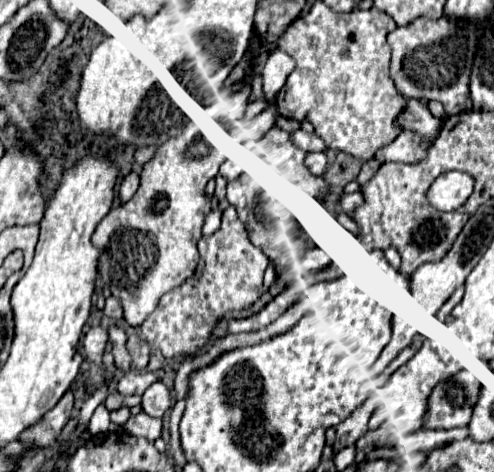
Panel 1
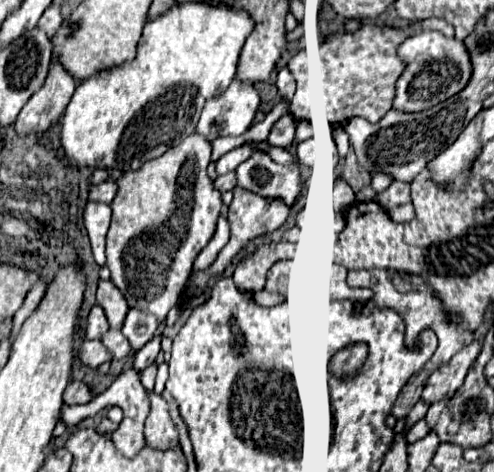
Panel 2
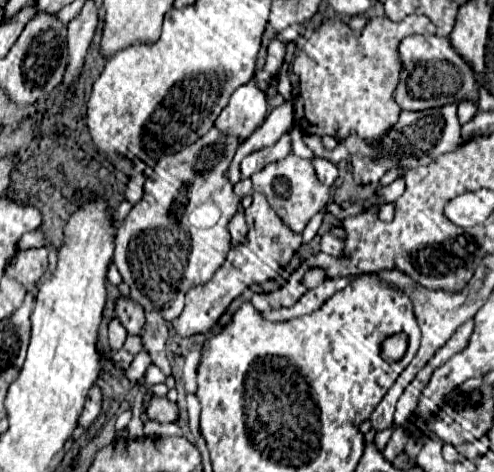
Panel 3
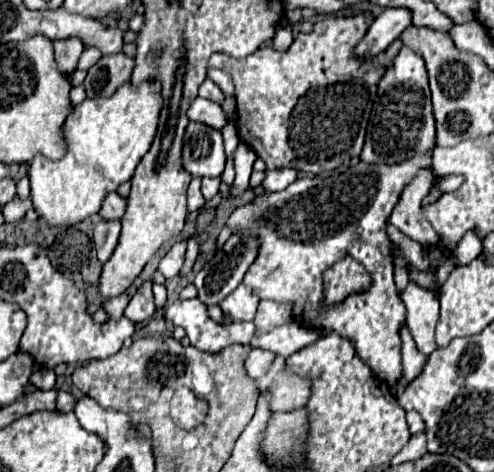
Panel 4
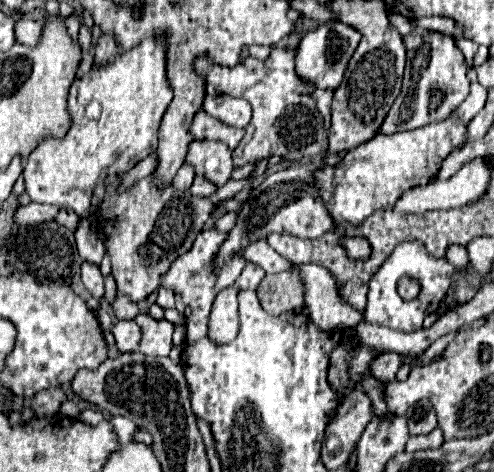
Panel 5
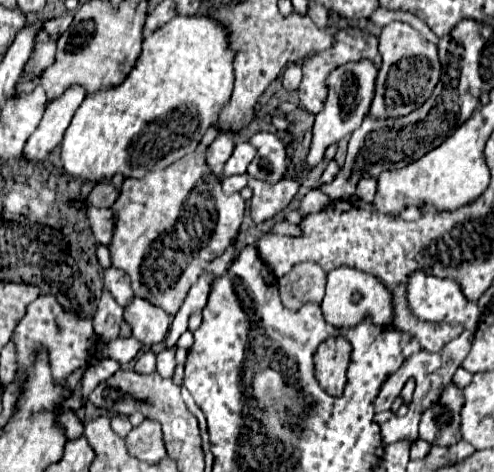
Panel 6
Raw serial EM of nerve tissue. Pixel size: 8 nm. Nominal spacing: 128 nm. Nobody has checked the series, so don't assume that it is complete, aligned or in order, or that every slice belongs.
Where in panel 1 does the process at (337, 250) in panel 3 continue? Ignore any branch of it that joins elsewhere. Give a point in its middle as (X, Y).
(317, 259)

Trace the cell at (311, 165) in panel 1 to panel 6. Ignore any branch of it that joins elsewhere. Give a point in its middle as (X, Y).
(351, 87)

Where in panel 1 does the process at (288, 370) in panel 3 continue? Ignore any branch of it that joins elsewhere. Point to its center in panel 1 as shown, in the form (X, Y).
(260, 414)

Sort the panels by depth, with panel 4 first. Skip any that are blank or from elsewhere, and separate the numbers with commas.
4, 5, 6, 2, 3, 1

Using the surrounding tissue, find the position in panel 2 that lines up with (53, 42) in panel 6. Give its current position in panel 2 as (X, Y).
(39, 41)

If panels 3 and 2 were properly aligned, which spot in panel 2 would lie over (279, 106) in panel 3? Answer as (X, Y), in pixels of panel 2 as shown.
(271, 106)

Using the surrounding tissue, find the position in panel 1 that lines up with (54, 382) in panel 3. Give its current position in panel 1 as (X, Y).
(26, 383)

